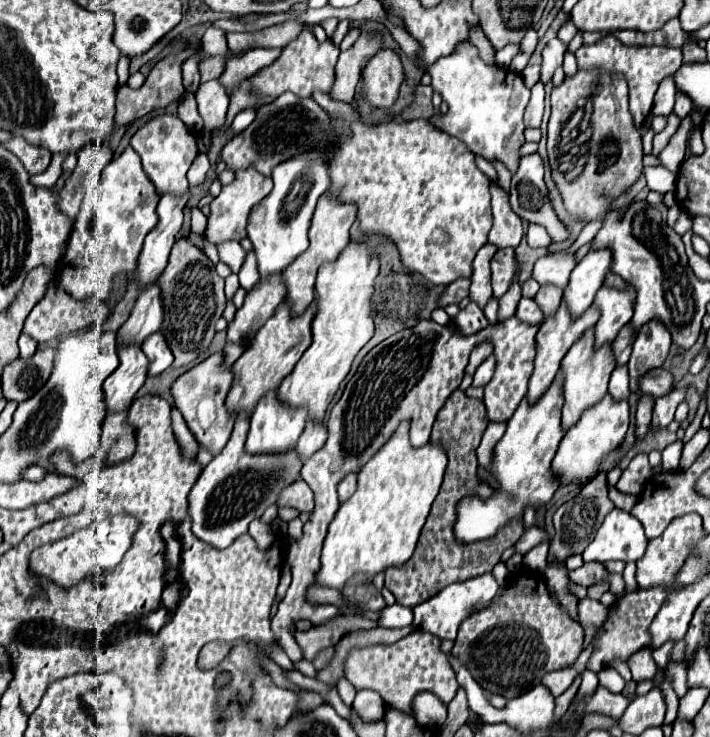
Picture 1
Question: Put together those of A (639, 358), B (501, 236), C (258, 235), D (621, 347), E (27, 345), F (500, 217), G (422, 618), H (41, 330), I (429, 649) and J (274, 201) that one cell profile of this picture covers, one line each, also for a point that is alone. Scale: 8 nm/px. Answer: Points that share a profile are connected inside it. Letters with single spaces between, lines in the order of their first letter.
A
B F
C J
D
E
G
H
I

